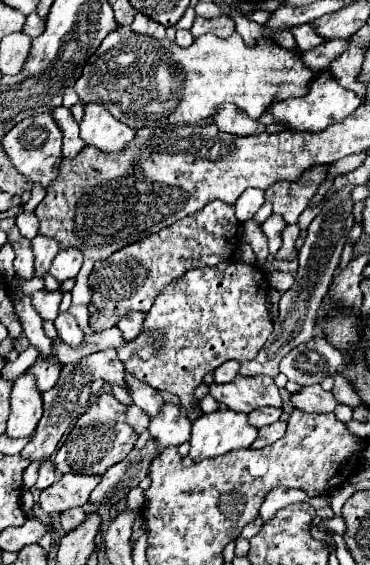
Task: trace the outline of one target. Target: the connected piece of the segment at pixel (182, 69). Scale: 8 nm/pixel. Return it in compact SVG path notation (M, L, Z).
M122 26L110 32L100 48L88 58L74 90L82 104L100 102L120 122L126 122L132 128L148 124L160 128L202 124L226 102L236 104L250 118L258 120L272 100L304 96L312 76L314 72L300 62L298 50L286 50L268 40L260 40L250 48L240 34L232 34L228 40L204 34L196 38L192 46L180 48L168 38L148 38Z

